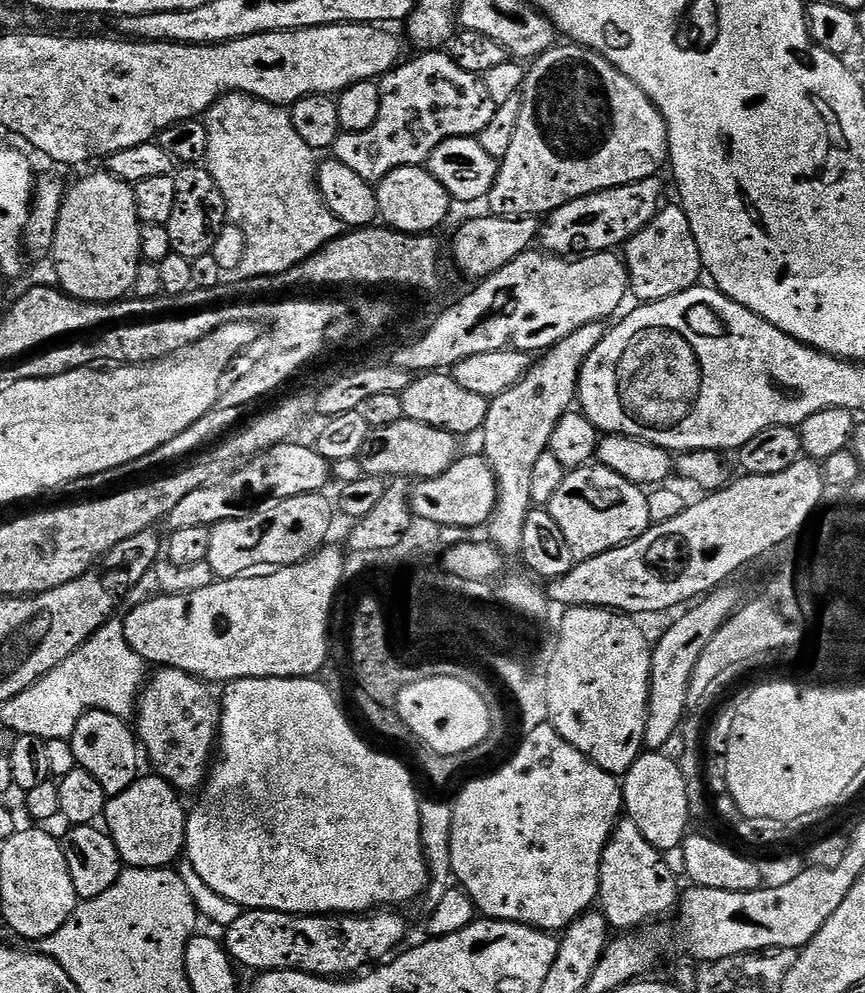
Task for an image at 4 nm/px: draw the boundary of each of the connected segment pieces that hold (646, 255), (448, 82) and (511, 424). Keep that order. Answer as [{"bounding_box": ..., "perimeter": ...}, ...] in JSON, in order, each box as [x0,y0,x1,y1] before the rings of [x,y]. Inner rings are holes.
[{"bounding_box":[622,202,704,302],"perimeter":[[[673,202],[669,208],[661,207],[654,220],[623,245],[622,259],[628,266],[631,295],[637,296],[637,301],[640,302],[670,298],[674,294],[682,294],[686,290],[695,288],[701,283],[700,276],[702,277],[704,272],[704,263],[700,257],[698,242],[694,238],[694,230],[690,230],[690,218],[686,218],[683,207],[676,202]]]},{"bounding_box":[330,51,497,186],"perimeter":[[[421,51],[413,60],[407,60],[379,81],[381,112],[377,121],[365,132],[344,132],[330,149],[335,160],[342,162],[342,166],[349,170],[354,170],[358,178],[373,186],[394,170],[423,165],[430,154],[434,154],[434,150],[442,146],[442,142],[463,136],[479,137],[496,113],[497,105],[494,98],[490,98],[490,90],[486,90],[483,79],[475,72],[462,70],[462,66],[458,66],[458,62],[454,62],[447,51]]]},{"bounding_box":[482,323,606,522],"perimeter":[[[603,323],[587,324],[582,326],[582,330],[574,330],[562,342],[558,342],[554,347],[547,349],[539,357],[540,360],[513,388],[505,387],[488,405],[486,422],[482,429],[484,436],[484,449],[482,455],[487,460],[488,465],[494,470],[496,475],[496,510],[495,519],[516,520],[522,522],[530,513],[534,511],[534,505],[530,498],[531,478],[534,465],[538,463],[538,458],[544,452],[549,451],[551,435],[554,434],[556,423],[570,412],[574,401],[578,396],[578,385],[580,383],[580,367],[583,366],[585,358],[602,342],[606,331]]]}]

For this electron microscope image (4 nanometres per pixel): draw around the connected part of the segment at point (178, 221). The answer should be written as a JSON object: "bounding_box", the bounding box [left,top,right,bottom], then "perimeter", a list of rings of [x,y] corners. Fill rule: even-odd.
{"bounding_box":[165,165,227,261],"perimeter":[[[185,165],[180,172],[175,173],[175,190],[177,197],[174,202],[173,213],[170,214],[170,222],[165,224],[168,236],[170,236],[171,248],[180,257],[188,261],[194,261],[204,255],[211,254],[218,235],[227,223],[225,199],[208,172],[207,167],[201,165]]]}

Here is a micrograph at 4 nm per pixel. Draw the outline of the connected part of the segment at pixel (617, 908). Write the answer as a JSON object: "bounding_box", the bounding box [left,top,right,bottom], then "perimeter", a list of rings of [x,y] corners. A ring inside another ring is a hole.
{"bounding_box":[598,820,682,930],"perimeter":[[[632,820],[616,821],[600,863],[598,908],[608,919],[609,929],[640,930],[647,925],[644,924],[647,920],[656,920],[677,907],[682,892],[676,889],[676,876],[664,860],[667,860],[665,853],[650,846]]]}

